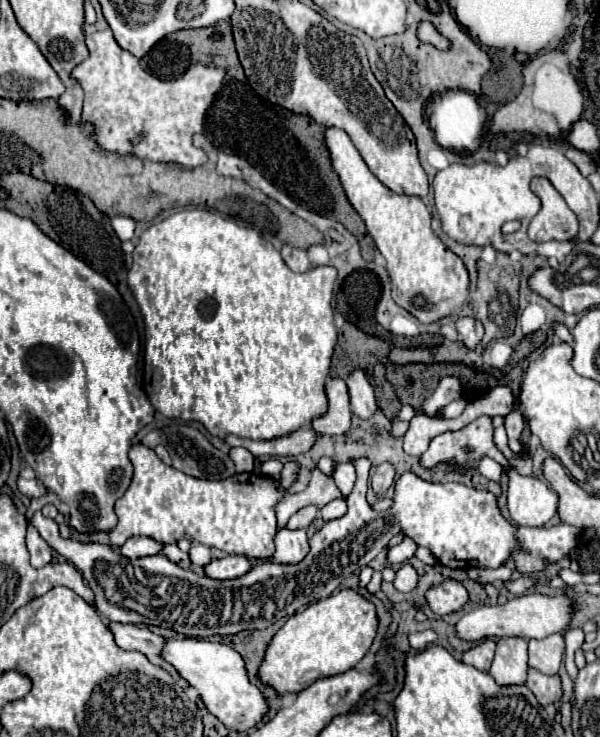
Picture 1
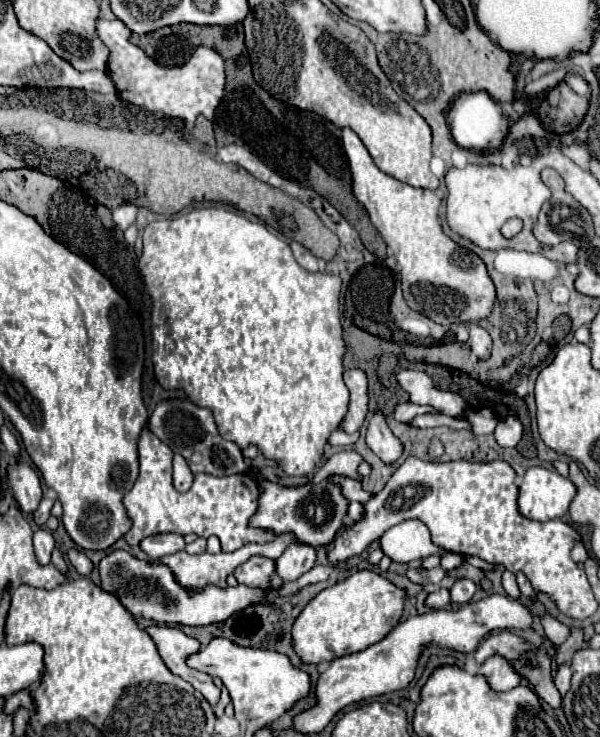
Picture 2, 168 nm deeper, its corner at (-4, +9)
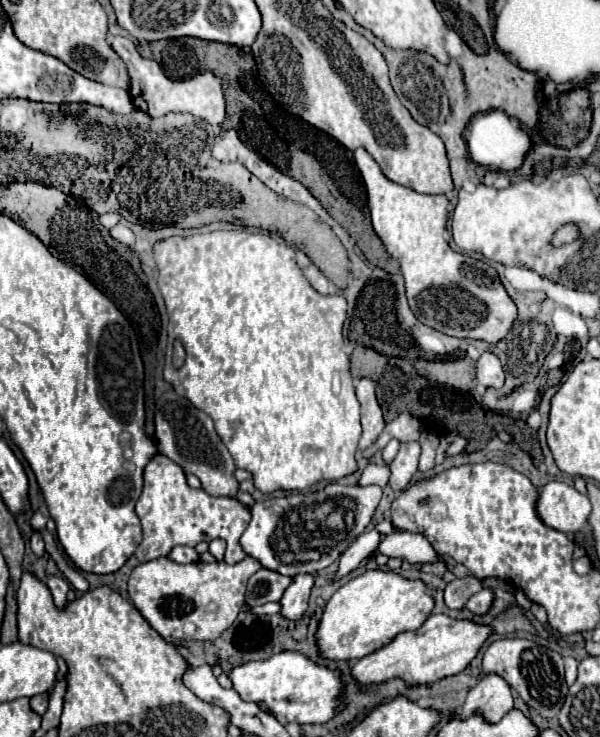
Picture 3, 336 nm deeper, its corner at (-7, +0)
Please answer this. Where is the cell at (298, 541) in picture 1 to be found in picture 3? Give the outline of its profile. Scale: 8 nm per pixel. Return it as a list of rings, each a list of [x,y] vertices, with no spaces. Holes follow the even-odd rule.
[[[298,574],[292,578],[292,584],[286,588],[280,604],[282,604],[282,616],[290,620],[298,620],[306,606],[308,606],[308,596],[314,586],[314,576],[312,574]]]

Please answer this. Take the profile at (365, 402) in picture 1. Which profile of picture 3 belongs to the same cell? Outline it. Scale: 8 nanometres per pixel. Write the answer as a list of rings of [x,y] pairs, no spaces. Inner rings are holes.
[[[418,442],[400,444],[396,458],[388,464],[388,468],[390,468],[388,484],[392,486],[392,490],[402,492],[404,488],[408,488],[410,478],[418,470],[418,458],[420,458],[420,444]]]

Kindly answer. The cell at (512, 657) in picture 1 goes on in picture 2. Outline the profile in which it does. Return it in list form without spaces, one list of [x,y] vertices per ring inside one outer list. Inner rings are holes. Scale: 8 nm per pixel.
[[[499,655],[489,657],[479,667],[477,673],[481,673],[489,681],[489,687],[493,691],[509,691],[509,689],[513,689],[513,687],[517,687],[521,683],[521,677],[513,671],[509,661],[499,657]]]

